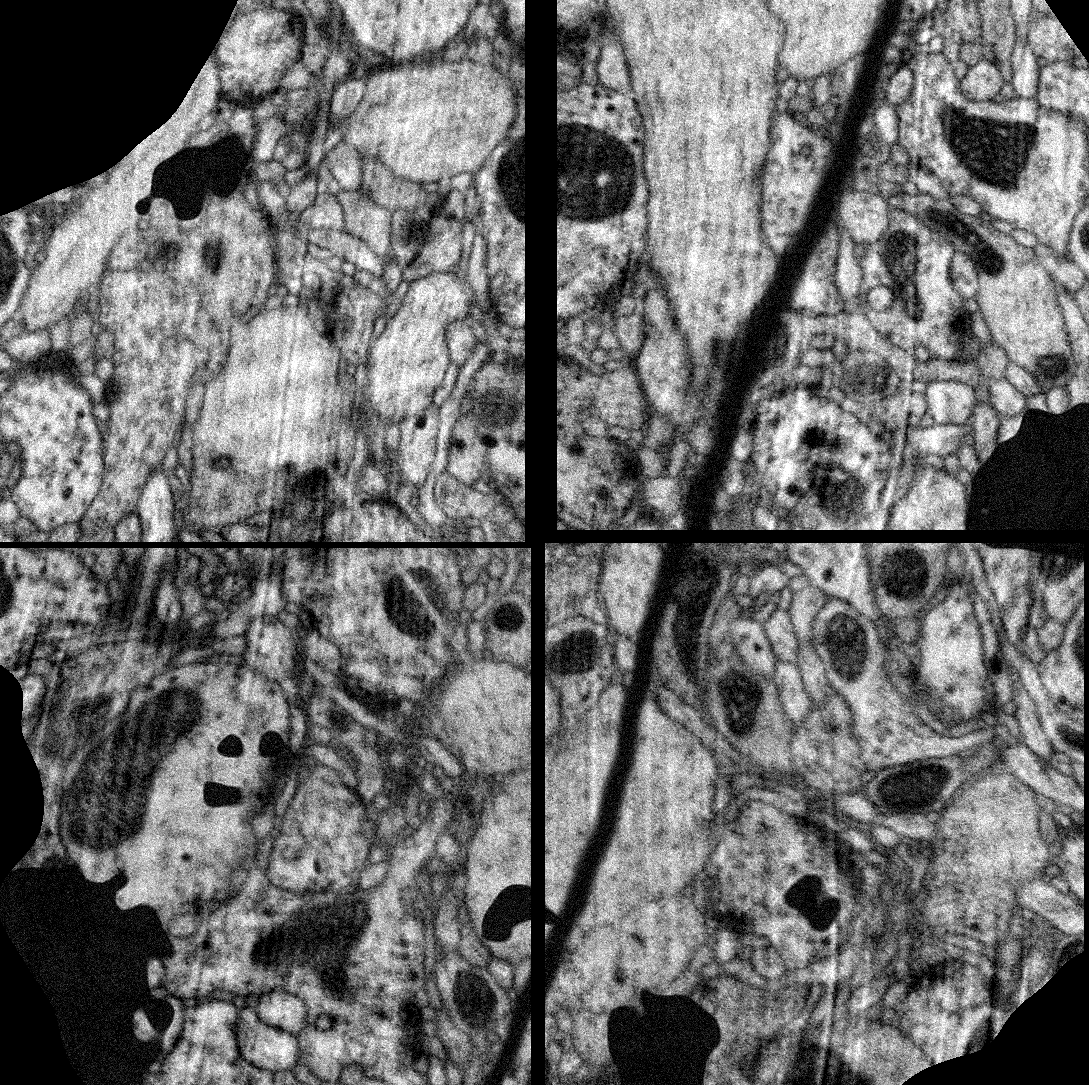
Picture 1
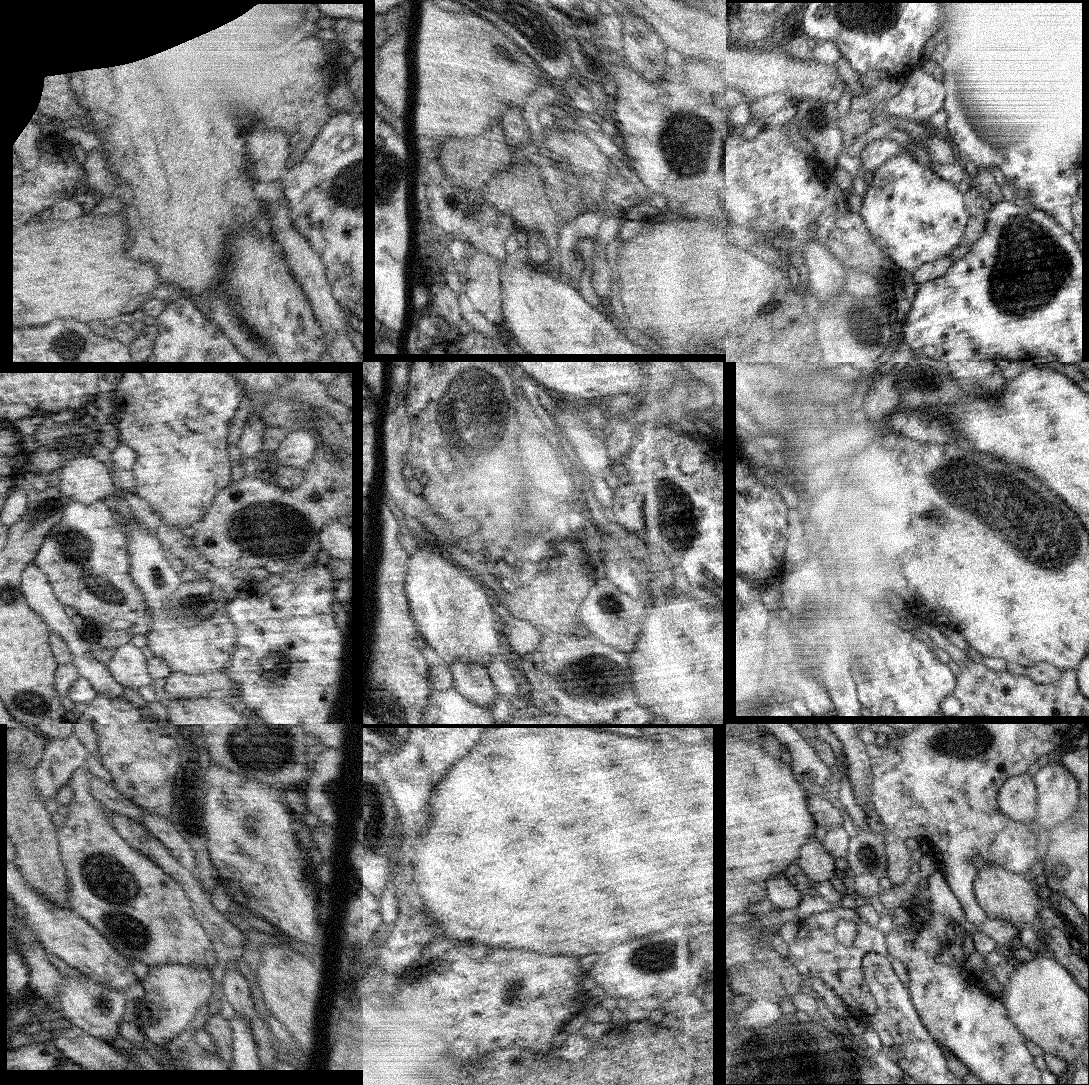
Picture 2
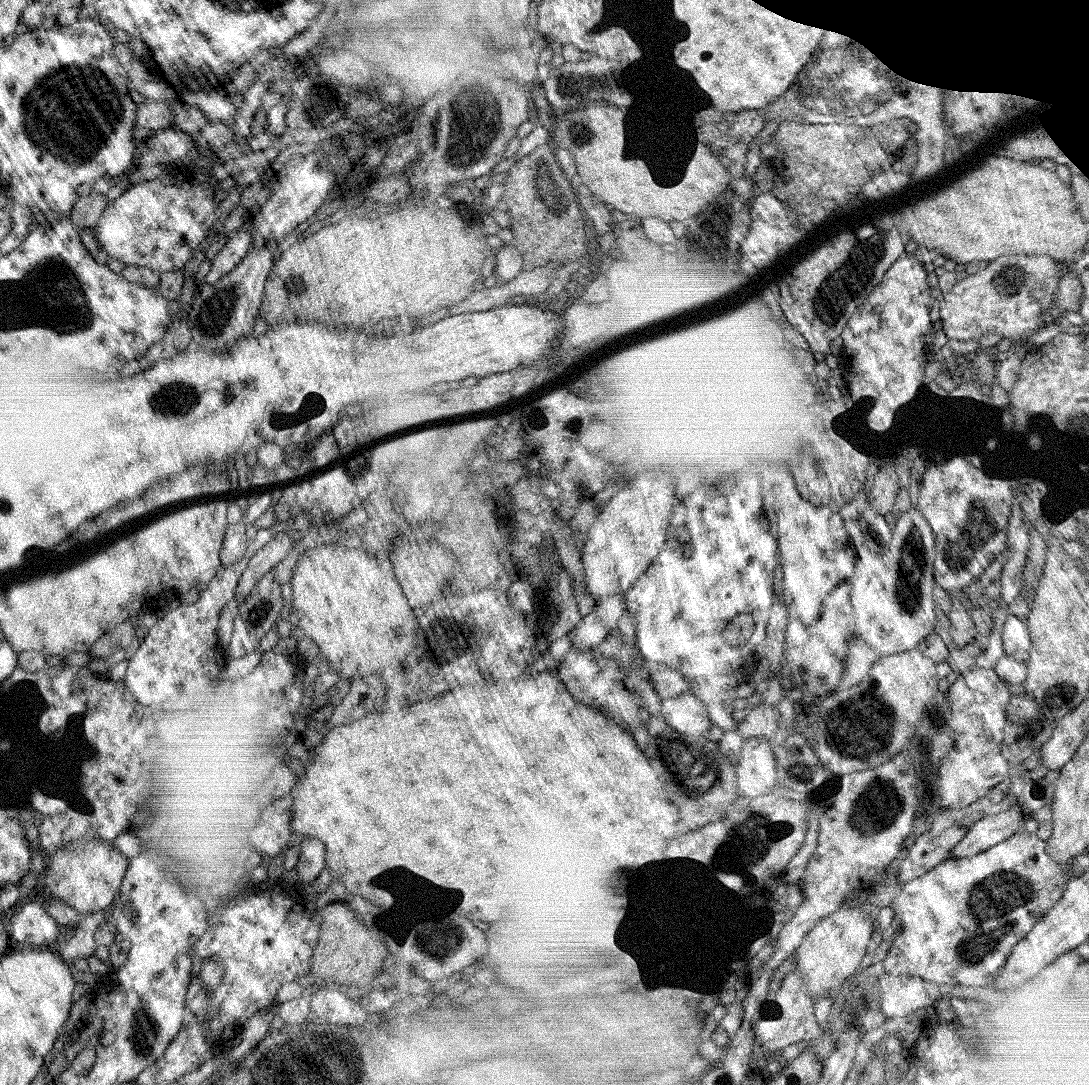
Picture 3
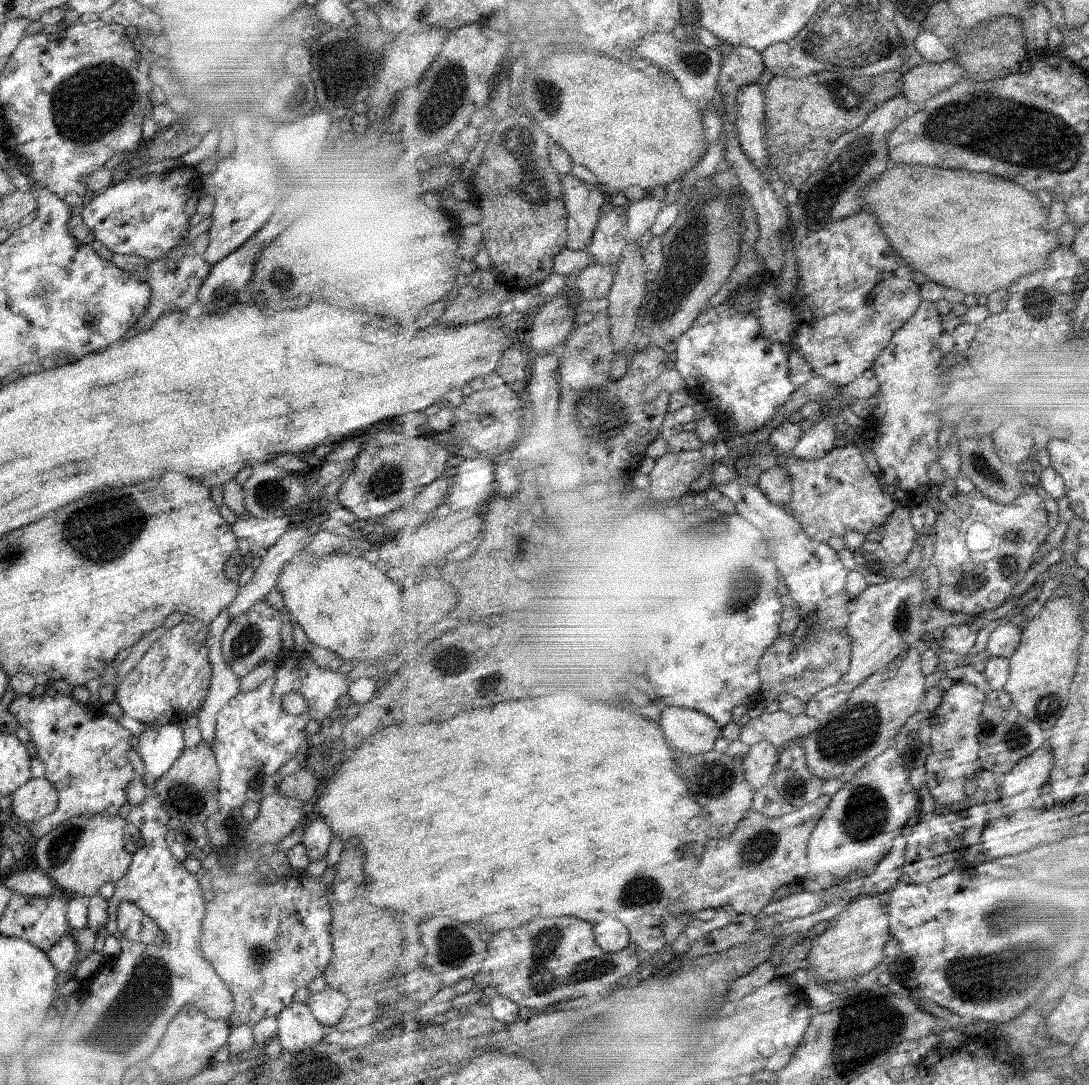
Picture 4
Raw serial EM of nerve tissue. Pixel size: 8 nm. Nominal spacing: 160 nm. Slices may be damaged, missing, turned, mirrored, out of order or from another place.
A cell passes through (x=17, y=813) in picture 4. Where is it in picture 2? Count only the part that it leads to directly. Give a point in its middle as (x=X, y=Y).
(x=1018, y=798)

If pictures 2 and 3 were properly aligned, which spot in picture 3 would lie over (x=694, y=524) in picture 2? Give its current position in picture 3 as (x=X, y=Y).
(x=340, y=485)

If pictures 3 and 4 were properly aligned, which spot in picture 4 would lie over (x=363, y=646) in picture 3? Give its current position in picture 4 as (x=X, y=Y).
(x=380, y=657)

